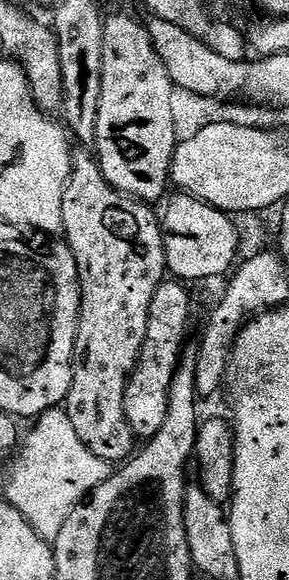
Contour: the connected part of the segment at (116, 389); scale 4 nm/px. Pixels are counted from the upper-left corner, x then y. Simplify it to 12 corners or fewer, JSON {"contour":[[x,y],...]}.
{"contour":[[71,159],[83,293],[65,409],[93,456],[137,446],[127,382],[168,273],[160,215]]}

